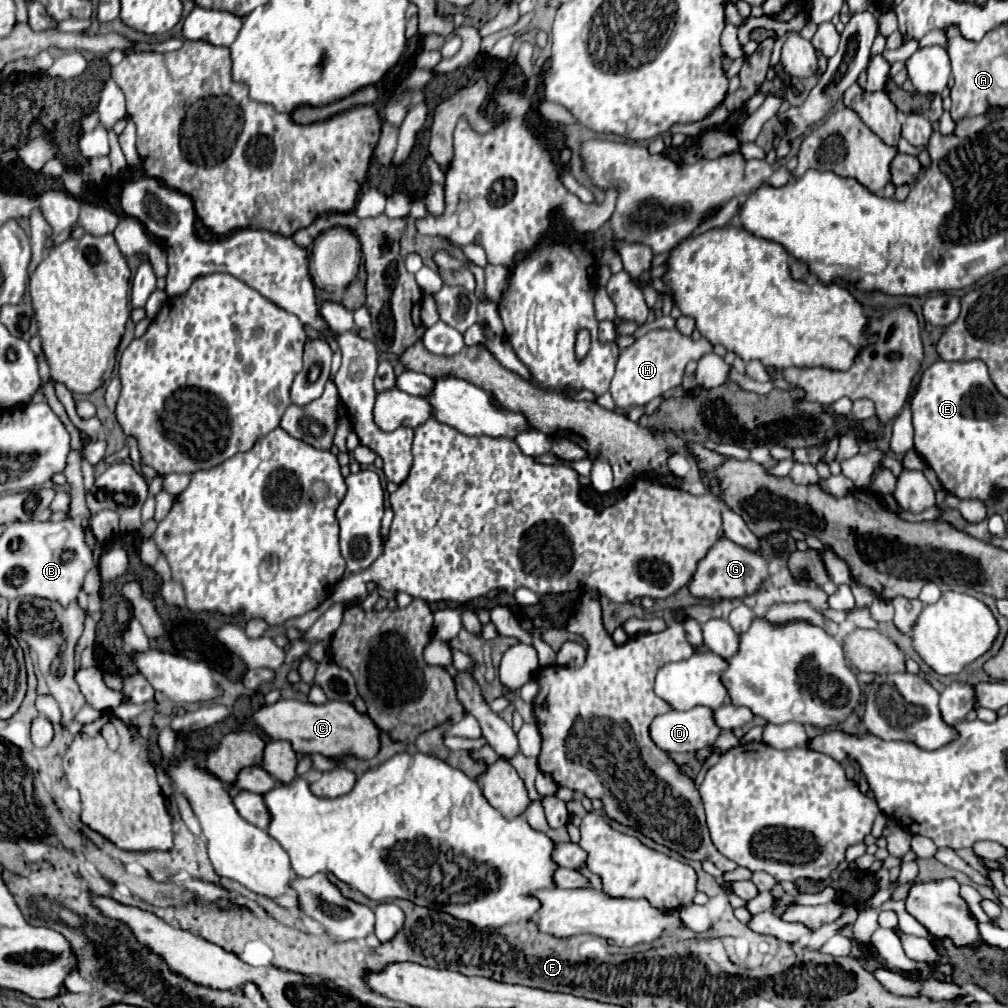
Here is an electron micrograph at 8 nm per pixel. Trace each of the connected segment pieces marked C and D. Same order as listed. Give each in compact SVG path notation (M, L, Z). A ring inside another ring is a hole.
M280 698L276 704L264 704L252 714L252 722L260 732L264 732L272 740L288 740L298 754L324 754L330 758L340 758L344 754L356 754L358 758L372 758L378 752L378 728L368 716L362 716L356 712L352 704L328 700L326 704L312 704L312 702L300 702L294 698Z
M692 708L692 710L684 710L684 712L670 710L666 714L656 716L650 724L652 742L660 750L667 752L673 760L676 760L676 763L679 763L682 772L693 778L697 789L700 788L704 776L699 775L702 763L694 760L694 754L698 748L704 748L706 744L714 744L718 734L720 734L720 728L714 724L710 708Z

